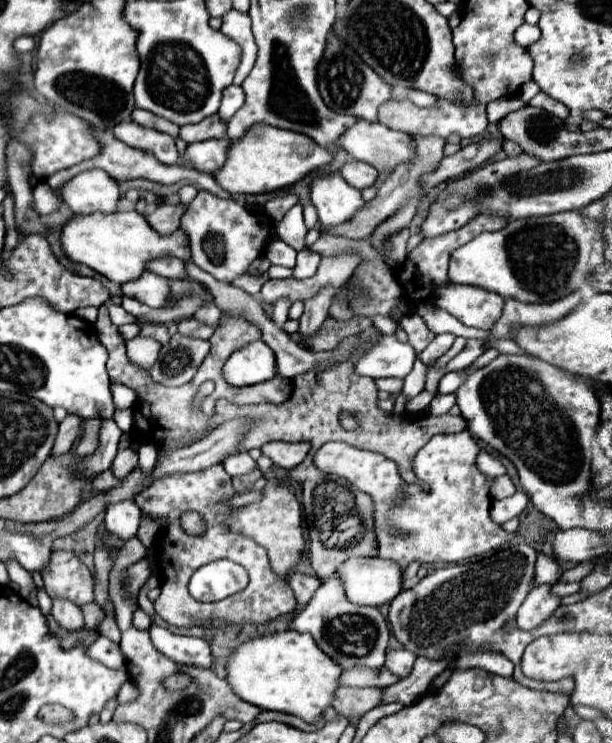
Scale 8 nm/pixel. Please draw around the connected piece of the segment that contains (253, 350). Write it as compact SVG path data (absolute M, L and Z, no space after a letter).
M253 341L245 349L237 349L223 365L223 377L229 385L255 385L275 377L273 351L263 341Z

